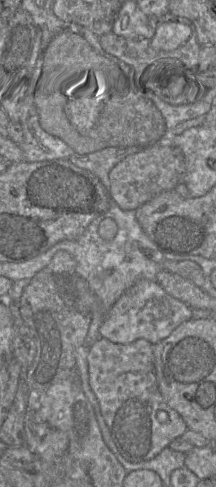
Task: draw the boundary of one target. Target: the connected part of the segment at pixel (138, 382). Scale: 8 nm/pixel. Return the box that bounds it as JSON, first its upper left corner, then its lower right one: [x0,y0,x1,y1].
[87,337,188,463]

